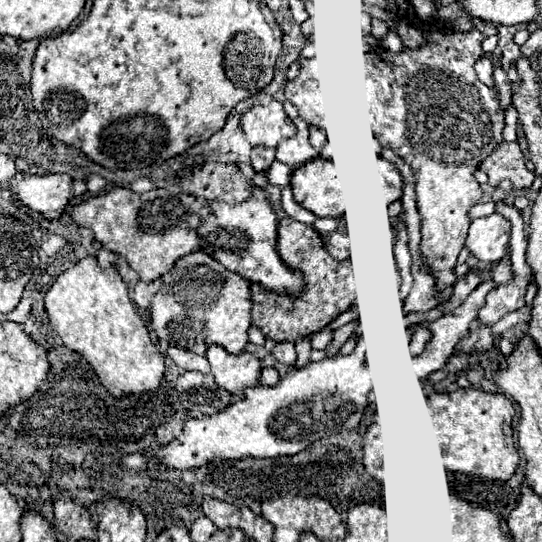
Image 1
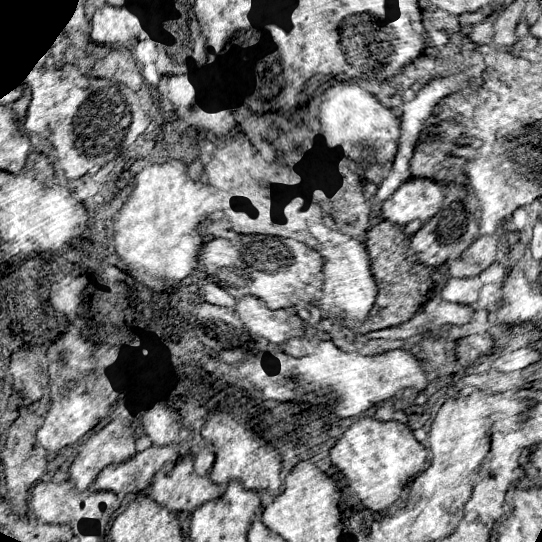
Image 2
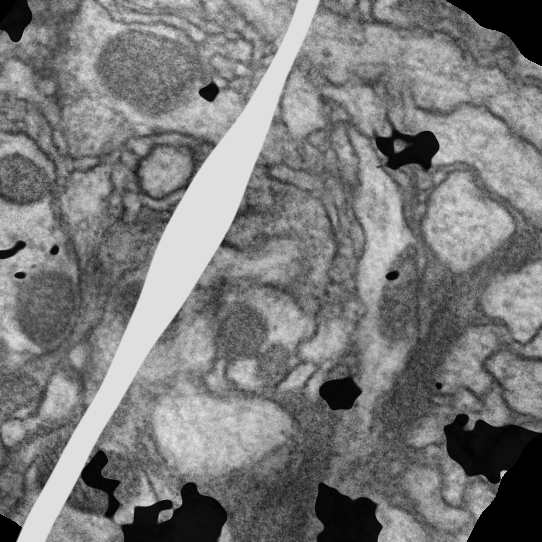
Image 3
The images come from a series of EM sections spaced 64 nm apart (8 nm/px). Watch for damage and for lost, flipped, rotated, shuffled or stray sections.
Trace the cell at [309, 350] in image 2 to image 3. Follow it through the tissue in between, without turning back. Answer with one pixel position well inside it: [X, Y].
[354, 310]

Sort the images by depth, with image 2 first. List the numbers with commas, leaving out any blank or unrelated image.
2, 3, 1

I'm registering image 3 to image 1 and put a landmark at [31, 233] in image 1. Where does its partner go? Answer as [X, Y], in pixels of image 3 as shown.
[108, 446]

